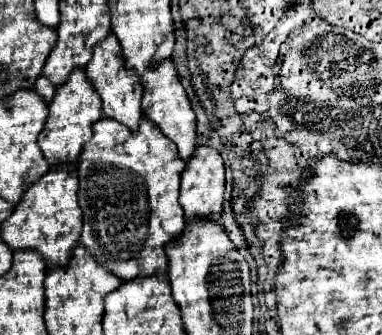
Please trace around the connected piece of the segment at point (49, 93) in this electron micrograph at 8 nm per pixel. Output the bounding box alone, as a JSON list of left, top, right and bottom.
[34,76,56,102]

